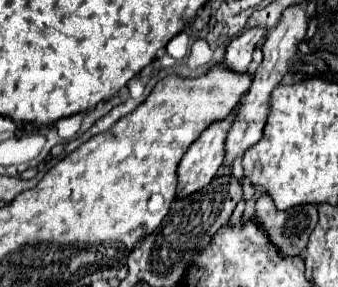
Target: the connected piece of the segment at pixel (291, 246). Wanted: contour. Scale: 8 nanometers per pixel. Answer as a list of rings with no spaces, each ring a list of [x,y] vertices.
[[[260,195],[256,201],[256,221],[266,231],[266,237],[284,257],[302,255],[308,237],[318,223],[318,211],[314,205],[298,205],[288,211],[278,211],[270,195]]]

